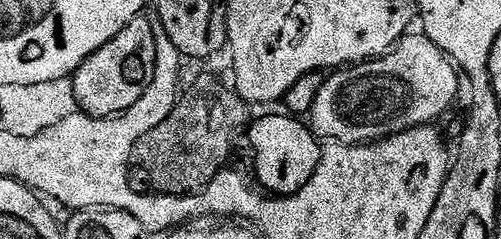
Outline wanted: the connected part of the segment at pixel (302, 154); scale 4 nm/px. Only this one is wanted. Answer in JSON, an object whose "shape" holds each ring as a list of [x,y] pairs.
{"shape":[[[289,114],[281,115],[266,116],[263,120],[256,121],[250,128],[250,144],[254,147],[254,172],[259,180],[257,183],[267,193],[291,196],[310,181],[312,174],[316,174],[323,145],[301,119]]]}

